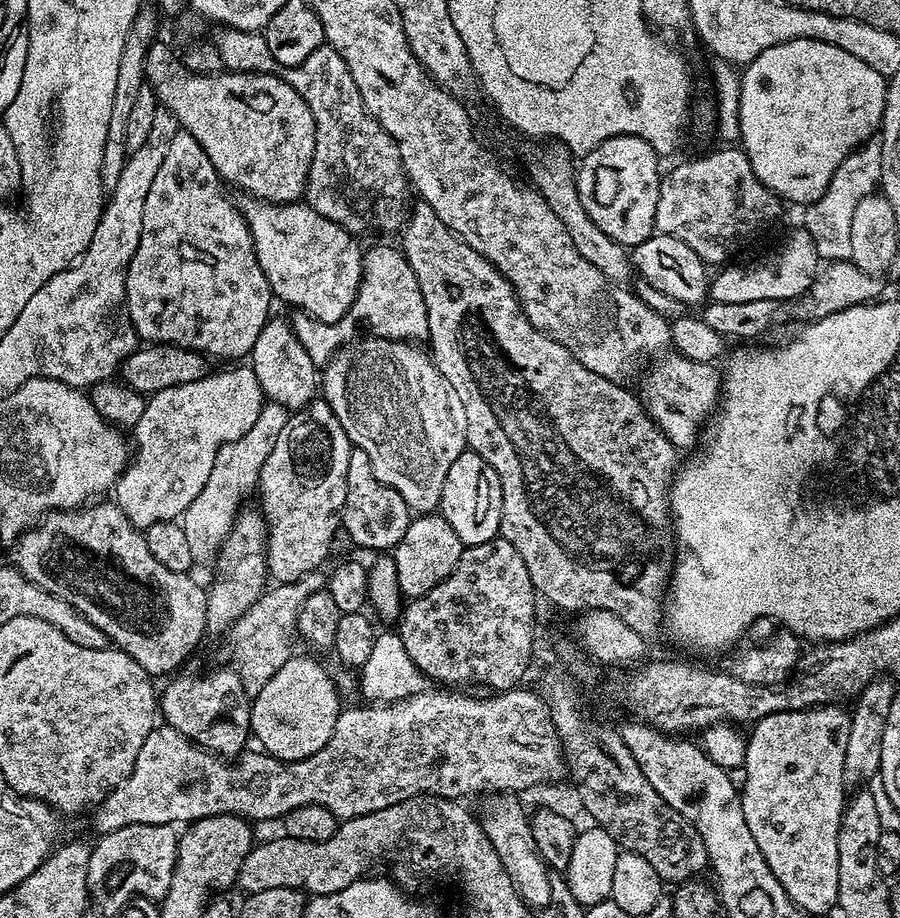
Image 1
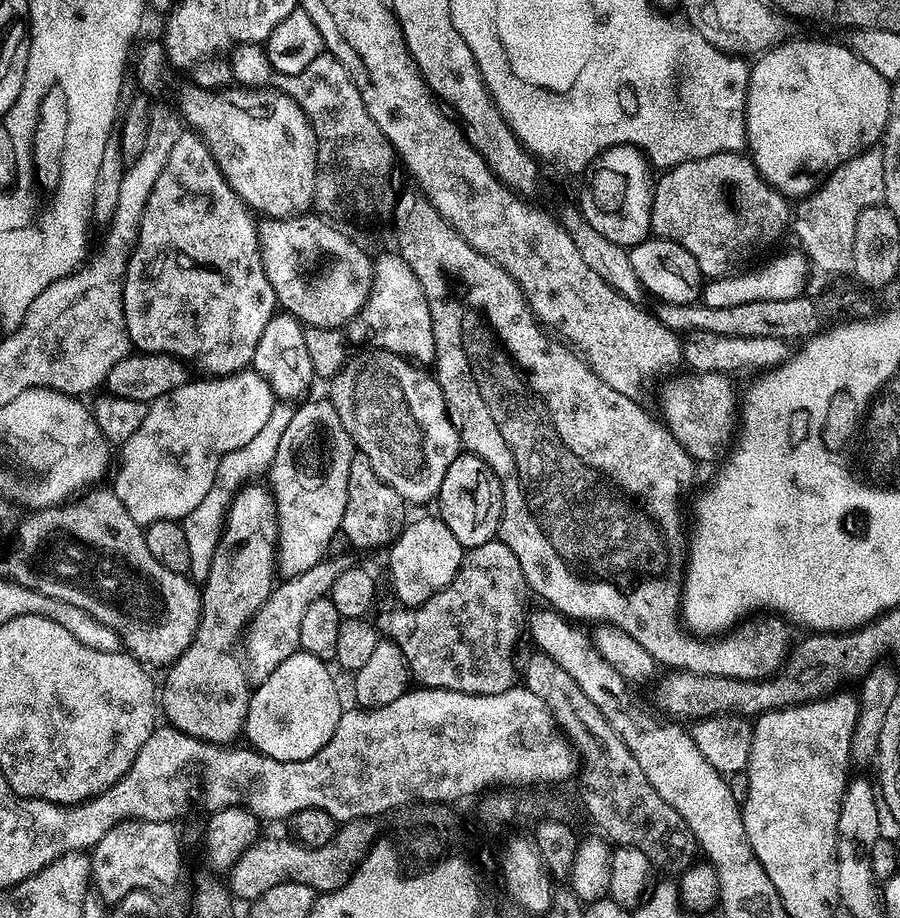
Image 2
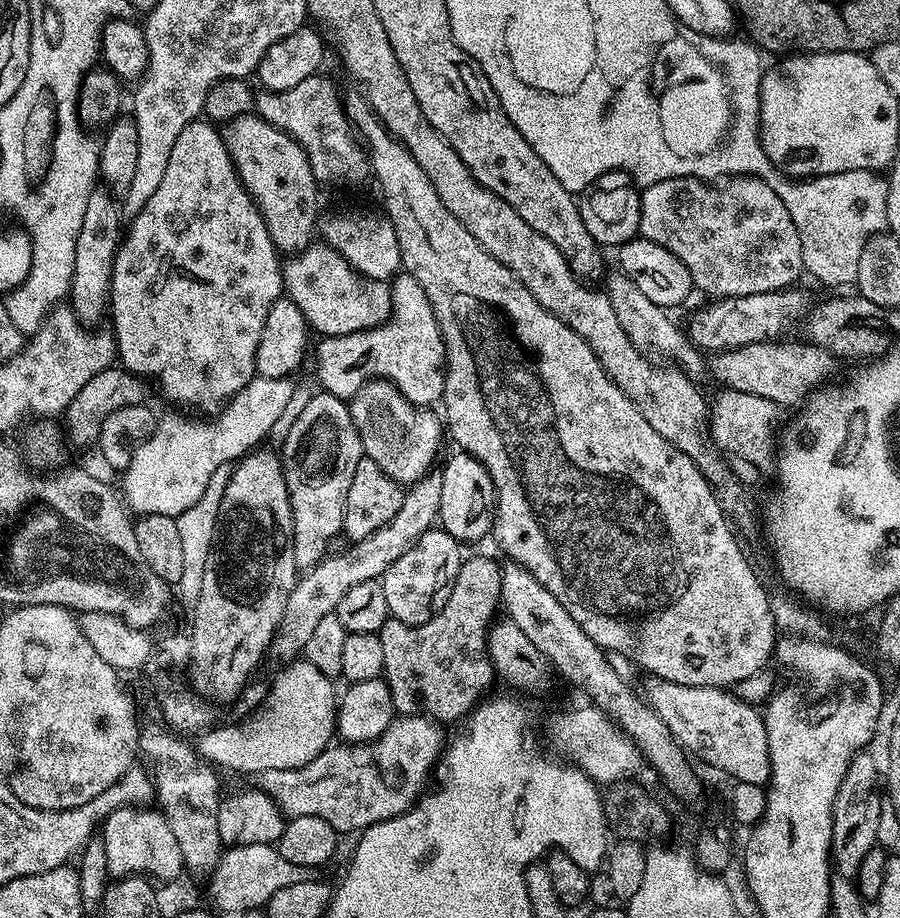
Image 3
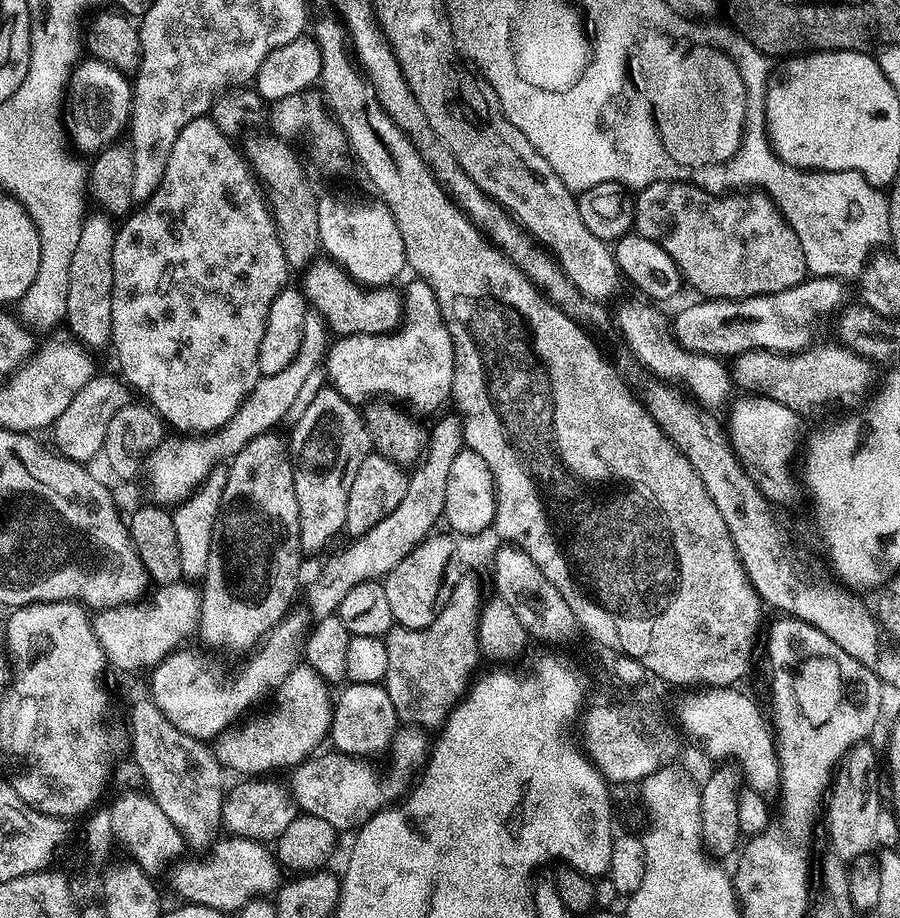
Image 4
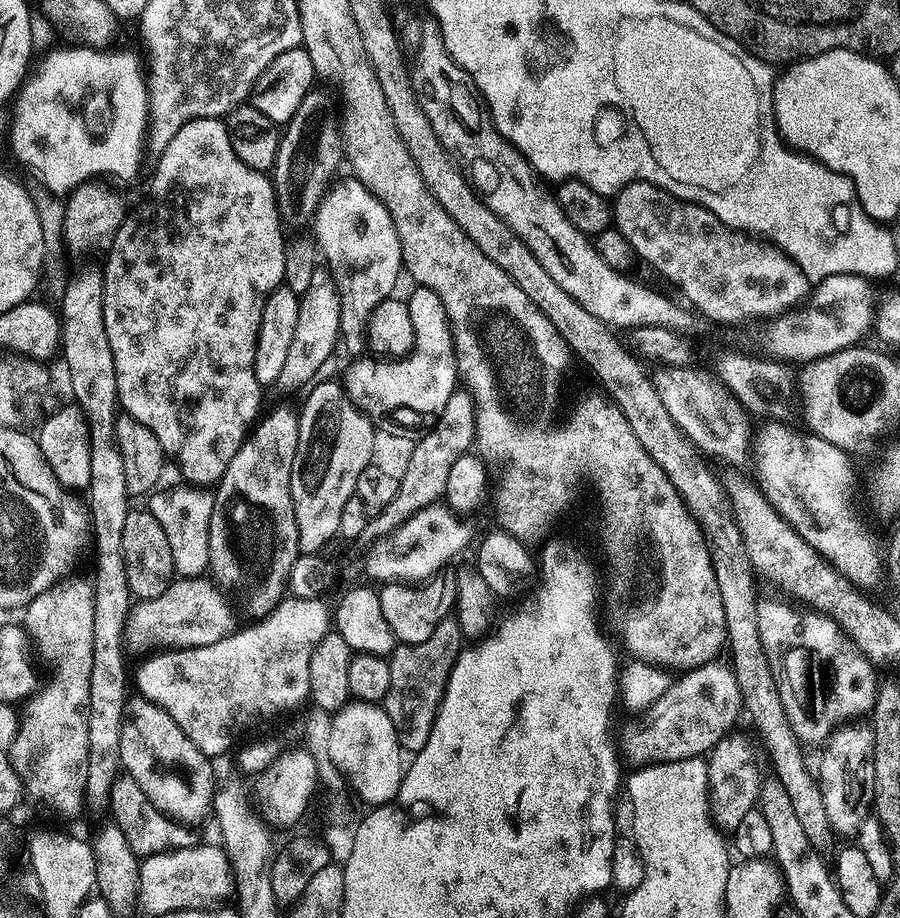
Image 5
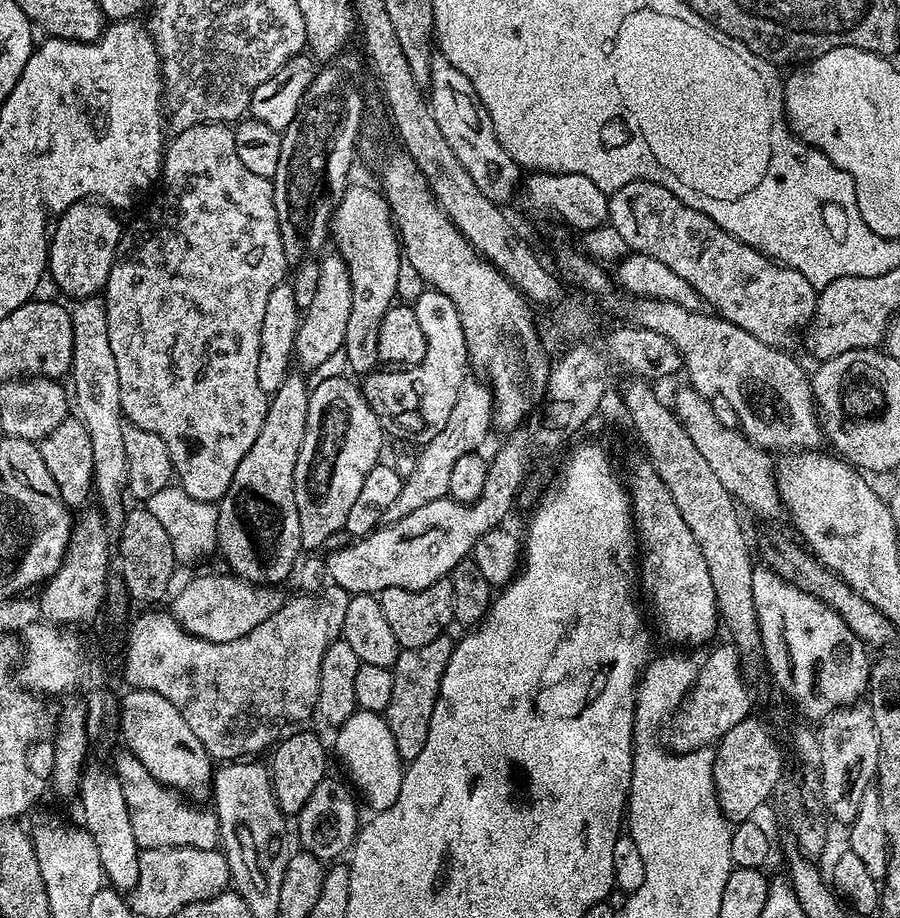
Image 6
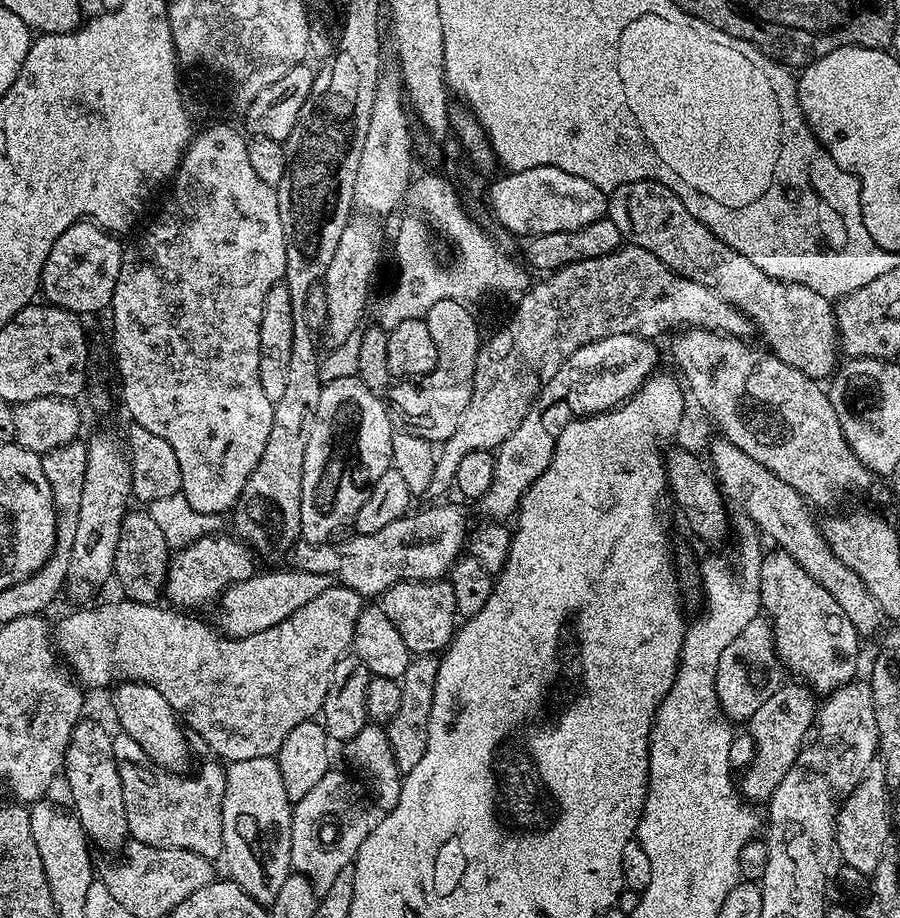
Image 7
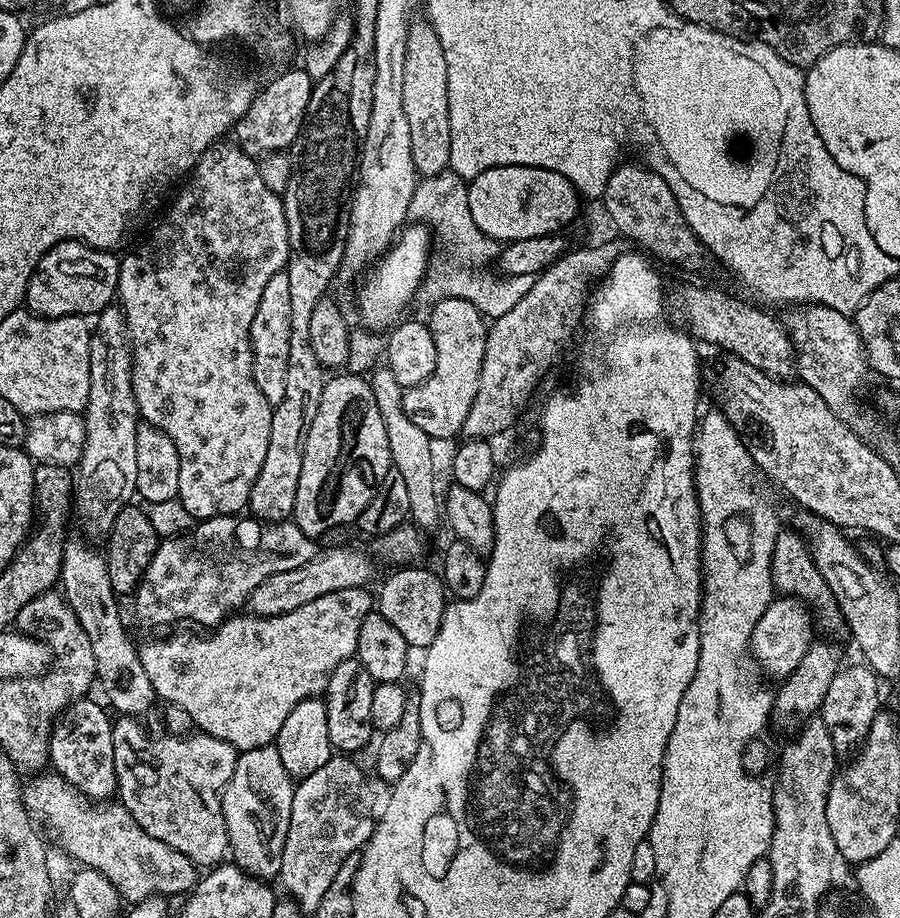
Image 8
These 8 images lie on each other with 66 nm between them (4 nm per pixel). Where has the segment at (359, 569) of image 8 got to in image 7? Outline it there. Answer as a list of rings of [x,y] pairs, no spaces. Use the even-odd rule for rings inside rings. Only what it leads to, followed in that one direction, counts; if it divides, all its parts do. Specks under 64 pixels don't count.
[[[293,566],[280,568],[277,572],[260,572],[229,585],[220,593],[219,627],[230,636],[253,636],[262,630],[270,630],[270,626],[278,626],[283,620],[290,618],[294,610],[302,610],[306,602],[314,602],[314,598],[318,598],[318,594],[325,592],[329,586],[327,575],[304,573]]]

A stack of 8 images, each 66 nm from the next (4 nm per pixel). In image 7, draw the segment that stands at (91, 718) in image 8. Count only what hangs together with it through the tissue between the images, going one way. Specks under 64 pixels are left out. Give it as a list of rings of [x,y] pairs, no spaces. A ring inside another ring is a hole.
[[[81,719],[72,731],[68,749],[64,751],[62,776],[68,779],[68,788],[72,791],[71,807],[89,841],[97,849],[120,850],[130,837],[126,822],[126,802],[122,802],[122,778],[118,778],[118,766],[114,762],[113,733],[107,732],[98,721],[88,719]]]

